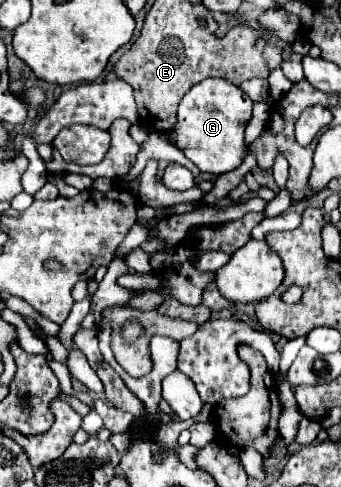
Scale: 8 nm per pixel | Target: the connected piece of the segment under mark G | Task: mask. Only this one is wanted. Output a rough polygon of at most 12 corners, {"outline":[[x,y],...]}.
{"outline":[[227,79],[181,101],[169,135],[203,173],[237,169],[253,101]]}

